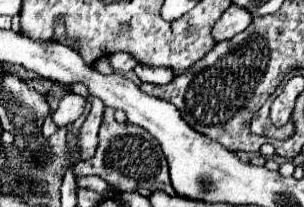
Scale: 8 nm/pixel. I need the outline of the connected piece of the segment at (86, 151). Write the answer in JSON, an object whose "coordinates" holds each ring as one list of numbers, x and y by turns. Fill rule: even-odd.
{"coordinates":[[94,99,92,111,88,113,88,117,86,117,86,121,78,133,80,161,88,161,98,147,98,127,102,121,102,113,104,113,104,103,100,103,100,99]]}

